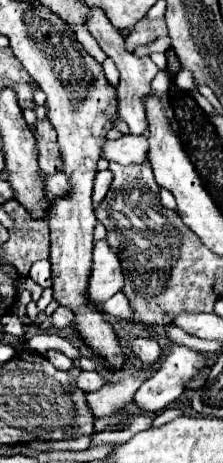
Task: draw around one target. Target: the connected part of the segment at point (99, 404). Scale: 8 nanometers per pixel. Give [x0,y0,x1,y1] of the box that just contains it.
[86,367,152,417]

